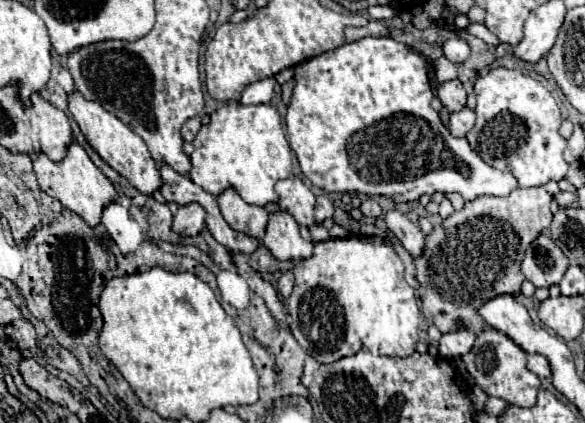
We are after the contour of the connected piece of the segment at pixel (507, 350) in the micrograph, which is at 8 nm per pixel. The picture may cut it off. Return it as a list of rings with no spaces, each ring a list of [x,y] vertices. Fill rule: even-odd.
[[[486,329],[484,333],[476,335],[476,345],[470,353],[462,357],[466,363],[468,373],[474,377],[476,385],[490,397],[498,397],[508,401],[508,405],[516,407],[534,407],[536,397],[540,391],[540,379],[526,369],[526,353],[510,341],[506,335],[498,333],[496,329]]]

